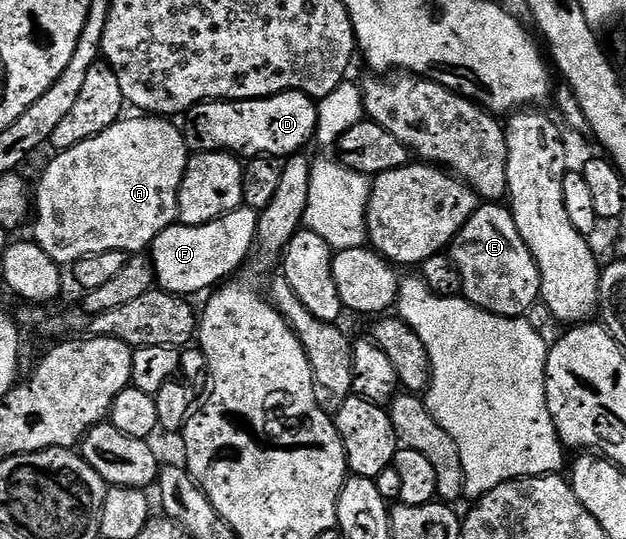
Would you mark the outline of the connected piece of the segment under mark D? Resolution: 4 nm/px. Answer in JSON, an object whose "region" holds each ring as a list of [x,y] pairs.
{"region":[[[281,92],[259,100],[205,100],[185,113],[184,135],[186,146],[195,152],[228,152],[239,158],[277,156],[289,158],[301,153],[309,140],[315,139],[318,130],[318,105],[302,92]]]}

